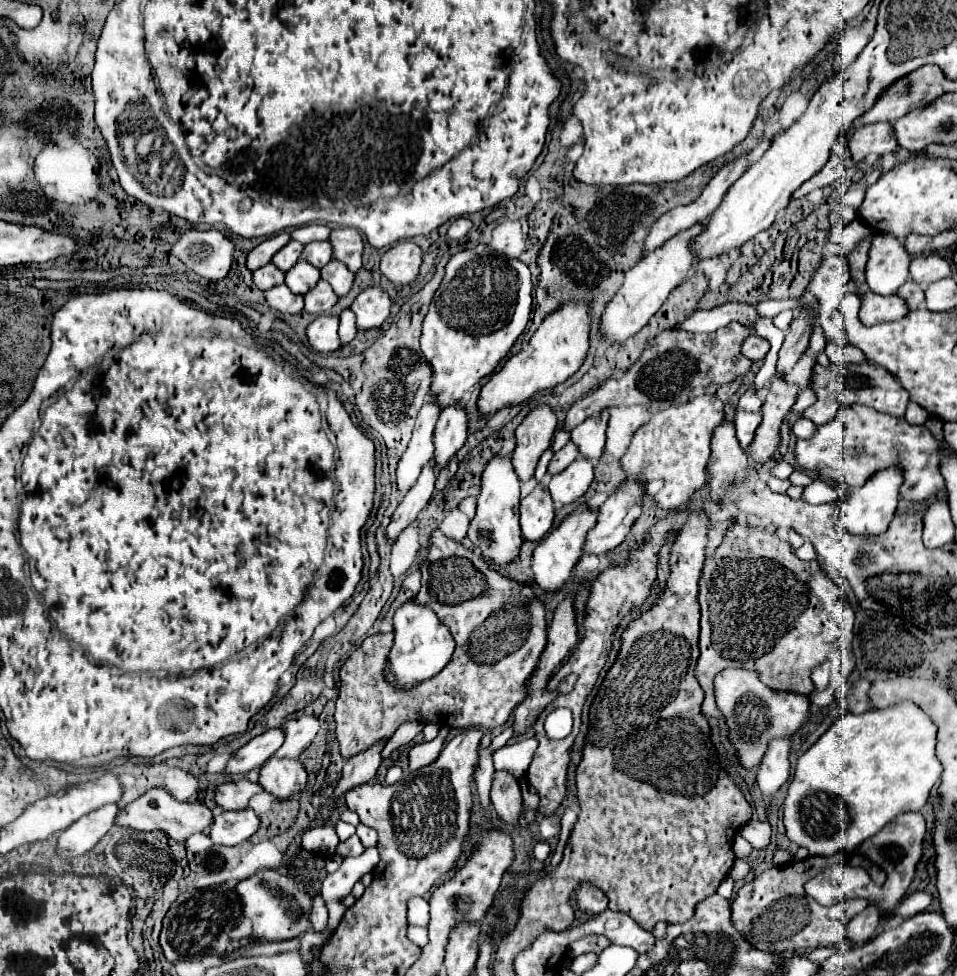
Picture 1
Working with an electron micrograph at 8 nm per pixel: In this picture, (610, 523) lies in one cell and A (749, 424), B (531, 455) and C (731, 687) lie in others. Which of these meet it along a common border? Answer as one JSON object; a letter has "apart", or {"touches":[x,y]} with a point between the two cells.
{"A":"apart","B":"apart","C":"apart"}

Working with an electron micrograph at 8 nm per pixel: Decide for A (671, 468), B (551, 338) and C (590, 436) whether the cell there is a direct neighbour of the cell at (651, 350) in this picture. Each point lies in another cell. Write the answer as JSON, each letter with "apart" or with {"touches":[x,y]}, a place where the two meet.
{"A":{"touches":[673,404]},"B":"apart","C":{"touches":[588,417]}}

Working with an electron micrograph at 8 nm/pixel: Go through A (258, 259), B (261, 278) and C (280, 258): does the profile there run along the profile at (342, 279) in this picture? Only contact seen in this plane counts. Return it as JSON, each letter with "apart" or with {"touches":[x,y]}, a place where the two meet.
{"A":"apart","B":"apart","C":"apart"}

